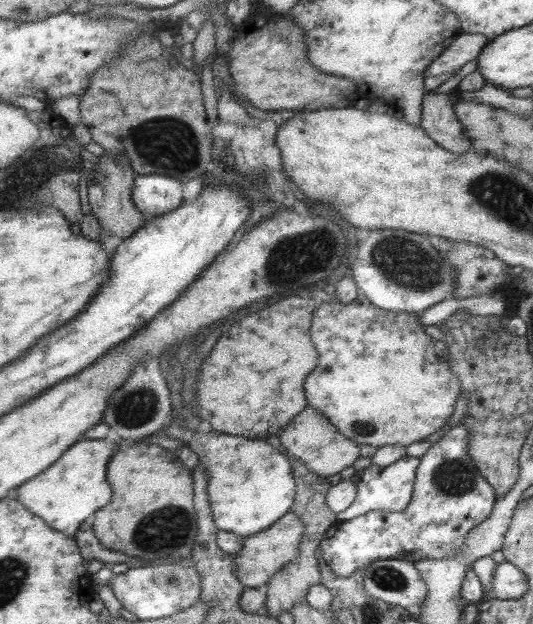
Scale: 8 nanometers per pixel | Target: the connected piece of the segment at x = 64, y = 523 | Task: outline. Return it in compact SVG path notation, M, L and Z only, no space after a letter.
M80 439L48 470L23 483L17 491L17 499L26 504L30 511L45 519L50 527L74 538L86 519L92 518L98 510L112 501L108 465L118 450L119 445L112 443L110 439Z

